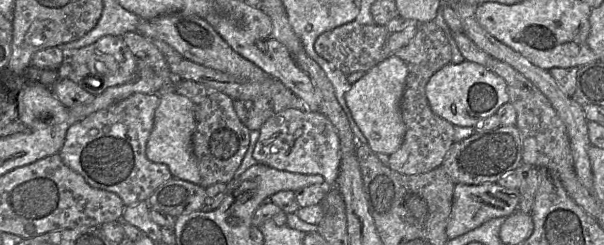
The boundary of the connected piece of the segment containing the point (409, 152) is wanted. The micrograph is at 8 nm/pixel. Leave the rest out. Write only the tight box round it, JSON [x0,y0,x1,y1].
[388,21,455,174]

